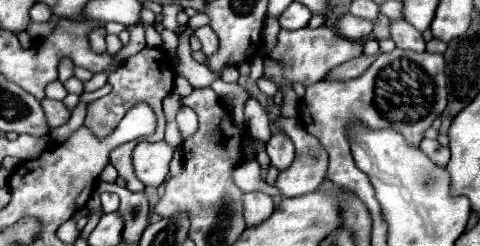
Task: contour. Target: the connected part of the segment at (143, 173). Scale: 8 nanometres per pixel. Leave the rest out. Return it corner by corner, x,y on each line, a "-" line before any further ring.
140,142
132,154
138,180
144,186
158,188
168,176
168,164
172,160
172,154
174,150
166,142

